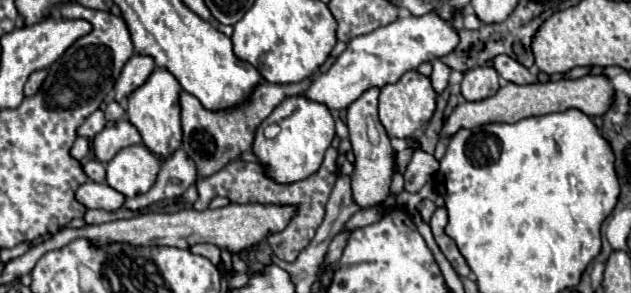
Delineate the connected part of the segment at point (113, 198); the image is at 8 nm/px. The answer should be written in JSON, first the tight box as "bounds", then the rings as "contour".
{"bounds":[76,180,124,212],"contour":[[[88,180],[76,190],[76,200],[82,202],[86,208],[102,208],[108,212],[116,212],[124,204],[124,194],[112,190],[106,182],[92,182]]]}

